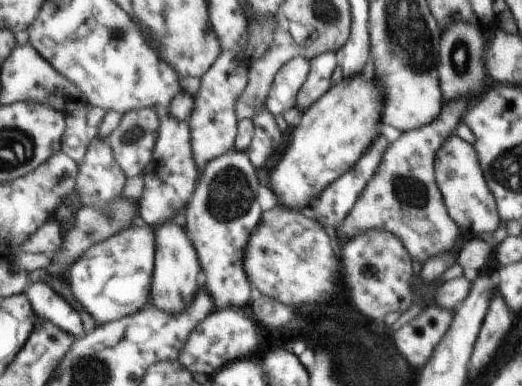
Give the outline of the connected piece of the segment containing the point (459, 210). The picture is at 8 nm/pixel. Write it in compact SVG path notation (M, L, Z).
M452 134L442 142L434 160L435 179L450 218L462 231L467 231L471 238L481 238L484 234L493 233L500 226L498 206L494 194L486 184L486 176L482 174L482 164L478 162L474 146Z

